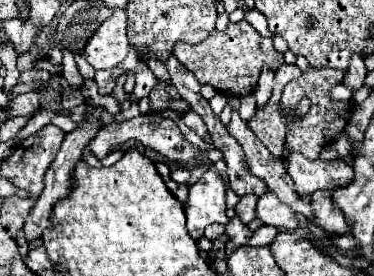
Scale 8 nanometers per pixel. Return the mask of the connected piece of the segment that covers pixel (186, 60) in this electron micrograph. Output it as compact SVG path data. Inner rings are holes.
M242 19L240 23L230 23L226 31L214 31L200 45L178 43L174 55L186 69L196 75L202 85L212 85L216 91L236 97L246 97L254 93L260 71L264 67L276 71L284 63L284 55L274 49L272 39L262 37L246 19Z

